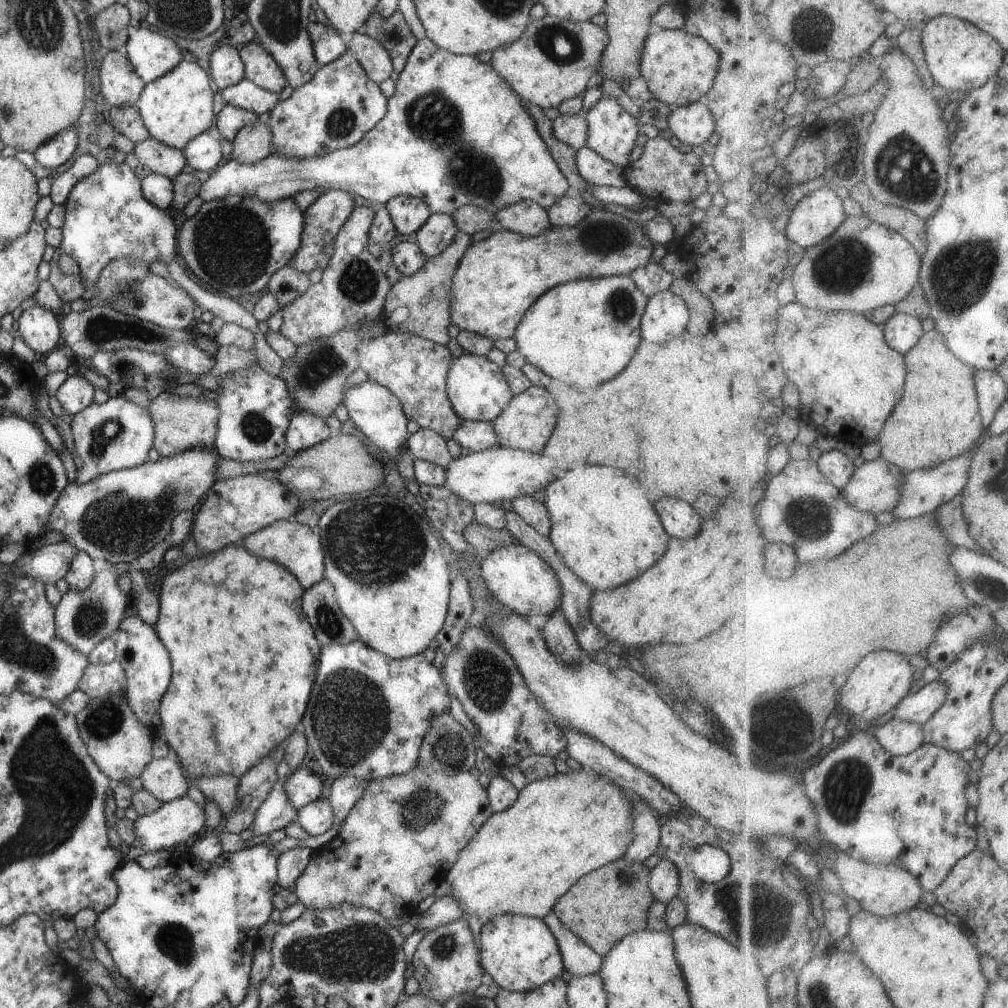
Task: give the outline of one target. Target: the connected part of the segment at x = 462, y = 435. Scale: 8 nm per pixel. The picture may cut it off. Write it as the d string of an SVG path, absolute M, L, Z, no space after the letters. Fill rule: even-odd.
M463 421L454 432L453 439L473 453L495 448L498 447L498 440L492 426L493 422Z

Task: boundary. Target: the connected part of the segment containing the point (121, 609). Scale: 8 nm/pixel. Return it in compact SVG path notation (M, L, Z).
M108 563L106 569L94 574L94 580L86 590L78 593L68 590L61 596L55 607L56 635L59 640L64 640L82 654L90 655L102 640L116 632L130 599L130 593L120 590L117 584L119 577L120 574Z

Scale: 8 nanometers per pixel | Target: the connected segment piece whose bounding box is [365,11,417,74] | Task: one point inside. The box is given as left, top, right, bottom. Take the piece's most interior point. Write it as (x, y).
(396, 37)

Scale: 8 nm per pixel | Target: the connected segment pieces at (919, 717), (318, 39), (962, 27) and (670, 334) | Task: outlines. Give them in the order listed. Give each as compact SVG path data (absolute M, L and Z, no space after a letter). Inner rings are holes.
M940 678L927 683L923 689L901 701L894 718L925 725L946 704L950 691L949 684Z
M315 21L307 27L314 57L320 66L336 61L348 51L348 41L335 29Z
M952 15L934 17L923 31L923 44L934 80L948 91L963 90L970 94L972 90L986 86L1007 64L1005 47L993 34L968 19Z
M662 291L647 300L641 318L641 338L661 345L687 330L689 310L672 291Z

